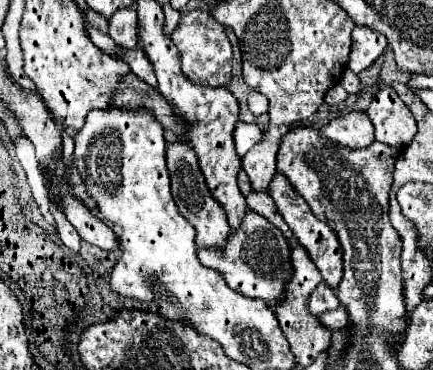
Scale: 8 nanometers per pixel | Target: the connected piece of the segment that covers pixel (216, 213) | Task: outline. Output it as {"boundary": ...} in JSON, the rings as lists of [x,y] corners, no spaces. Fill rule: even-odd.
{"boundary":[[[170,141],[166,143],[166,159],[172,181],[172,197],[180,209],[180,213],[194,225],[198,247],[222,247],[228,239],[228,219],[224,207],[212,197],[206,179],[198,167],[196,151],[186,141]]]}

